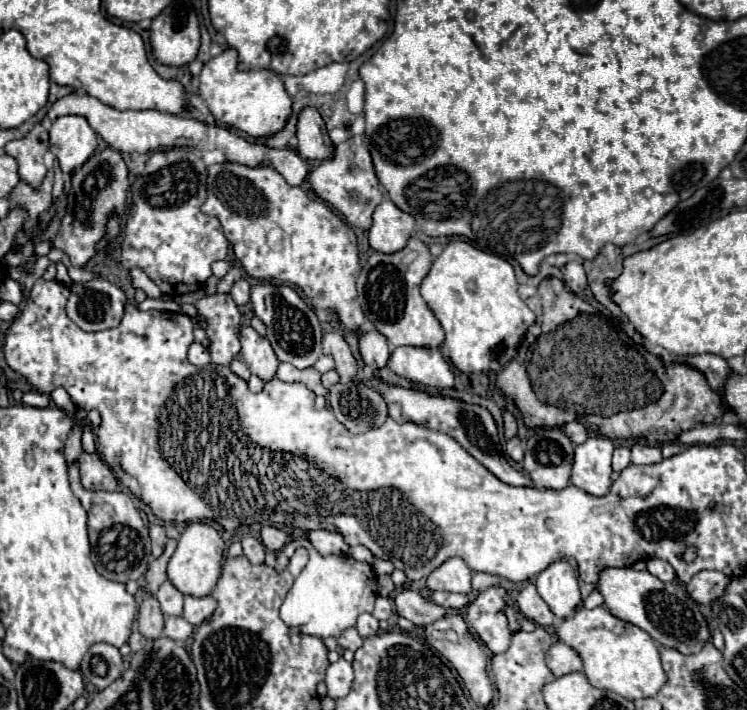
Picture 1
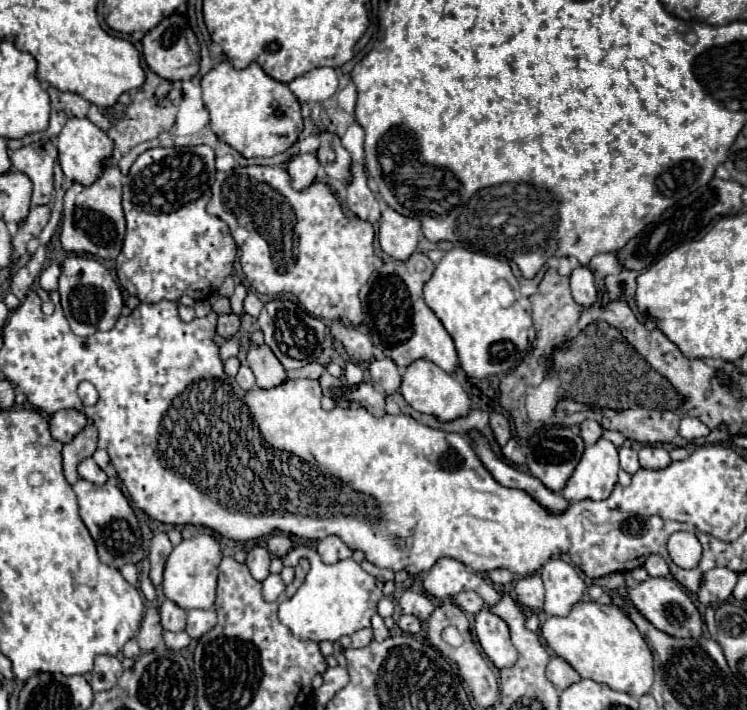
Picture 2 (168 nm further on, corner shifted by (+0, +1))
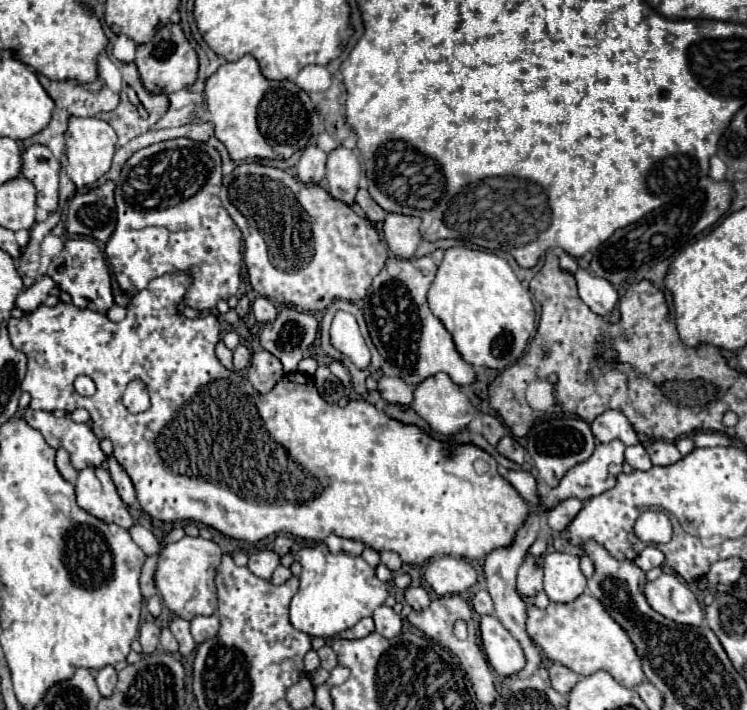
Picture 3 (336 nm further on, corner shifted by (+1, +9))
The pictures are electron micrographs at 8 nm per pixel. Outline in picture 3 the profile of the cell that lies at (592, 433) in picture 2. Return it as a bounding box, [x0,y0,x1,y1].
[592,409,638,445]

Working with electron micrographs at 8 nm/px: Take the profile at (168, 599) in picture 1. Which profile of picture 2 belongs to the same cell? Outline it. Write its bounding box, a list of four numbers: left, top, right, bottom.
[159,599,185,631]

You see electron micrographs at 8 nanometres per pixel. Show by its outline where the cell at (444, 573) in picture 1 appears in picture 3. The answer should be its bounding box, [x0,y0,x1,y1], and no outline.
[424,555,476,595]

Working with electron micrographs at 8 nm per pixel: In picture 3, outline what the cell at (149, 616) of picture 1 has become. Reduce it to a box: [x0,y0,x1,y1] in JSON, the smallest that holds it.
[138,621,160,653]

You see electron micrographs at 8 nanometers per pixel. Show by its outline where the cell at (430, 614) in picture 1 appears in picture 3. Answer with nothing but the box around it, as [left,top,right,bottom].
[406,585,430,611]

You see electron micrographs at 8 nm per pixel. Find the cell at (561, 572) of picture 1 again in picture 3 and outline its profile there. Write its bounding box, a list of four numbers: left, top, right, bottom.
[544,551,586,603]

